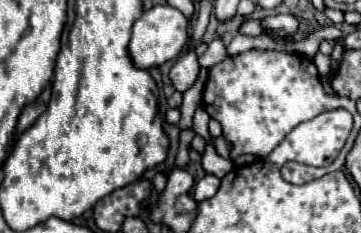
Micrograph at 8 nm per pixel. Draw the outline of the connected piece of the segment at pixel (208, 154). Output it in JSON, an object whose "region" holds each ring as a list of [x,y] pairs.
{"region":[[[207,141],[207,147],[205,147],[203,155],[201,155],[201,167],[203,167],[205,173],[217,175],[221,179],[221,177],[225,177],[233,169],[233,161],[225,159],[225,157],[219,157],[215,147]]]}

